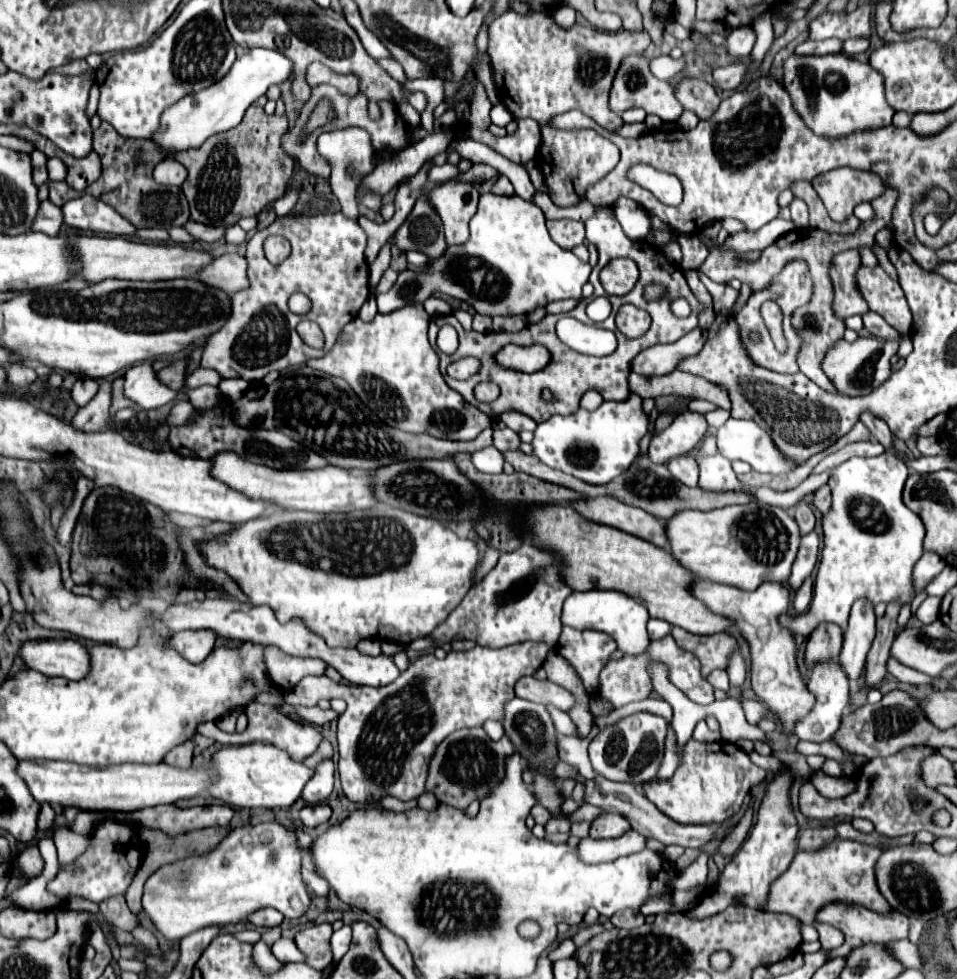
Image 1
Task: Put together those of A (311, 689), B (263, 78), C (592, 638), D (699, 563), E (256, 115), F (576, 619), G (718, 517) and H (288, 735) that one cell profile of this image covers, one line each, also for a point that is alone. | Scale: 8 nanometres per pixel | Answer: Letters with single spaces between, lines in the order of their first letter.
A
B
C
D G
E
F
H

